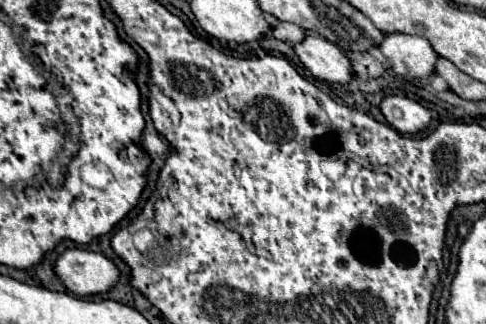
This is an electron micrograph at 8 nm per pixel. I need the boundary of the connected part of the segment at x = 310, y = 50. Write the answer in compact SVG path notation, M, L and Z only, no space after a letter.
M305 35L299 43L289 43L301 65L317 79L329 83L347 83L353 75L351 61L343 51L321 35Z

